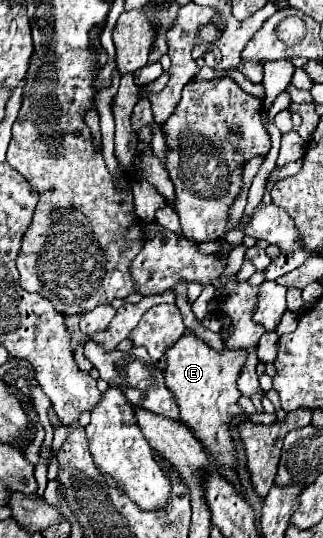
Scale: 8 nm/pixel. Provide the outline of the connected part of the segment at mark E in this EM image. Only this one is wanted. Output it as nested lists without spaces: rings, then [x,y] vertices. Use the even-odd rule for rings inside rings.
[[[184,334],[180,336],[170,348],[164,352],[166,368],[164,378],[166,386],[174,394],[182,422],[194,430],[196,438],[206,444],[206,448],[214,454],[214,458],[220,464],[222,476],[226,476],[234,486],[238,484],[236,474],[232,470],[234,466],[234,444],[228,434],[228,422],[242,414],[242,408],[238,408],[240,390],[236,386],[238,374],[242,372],[242,362],[246,362],[246,350],[214,350],[208,346],[202,338],[196,334]]]

